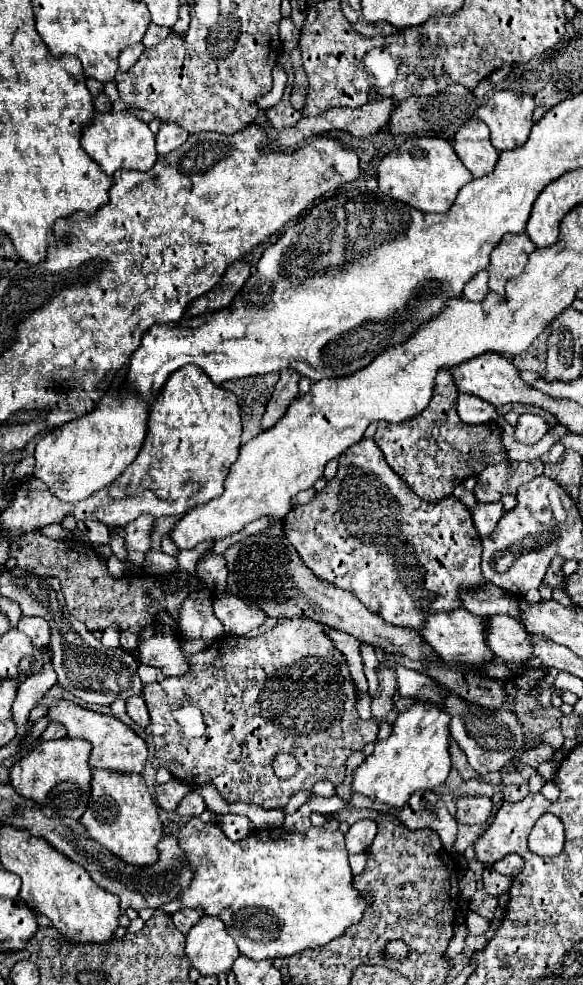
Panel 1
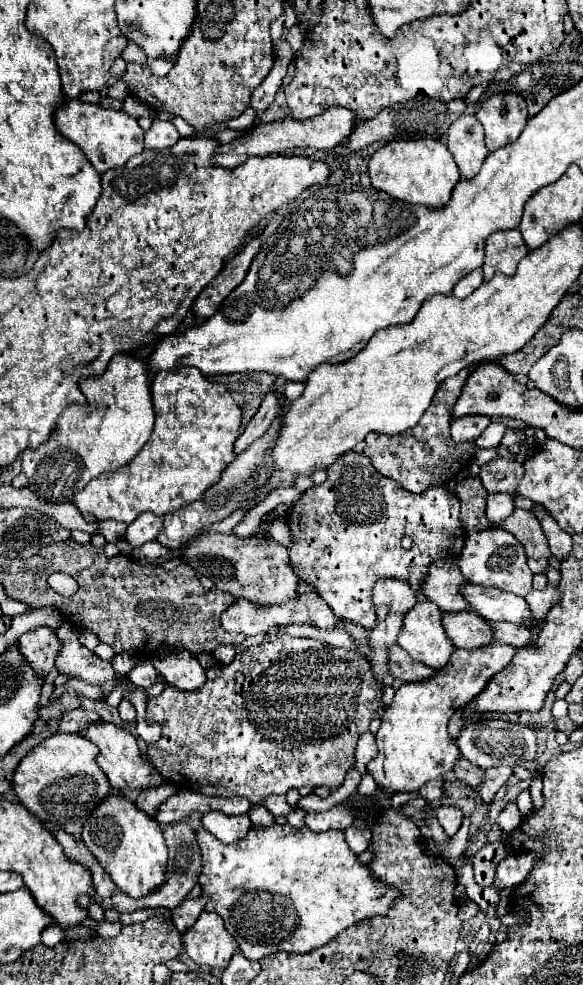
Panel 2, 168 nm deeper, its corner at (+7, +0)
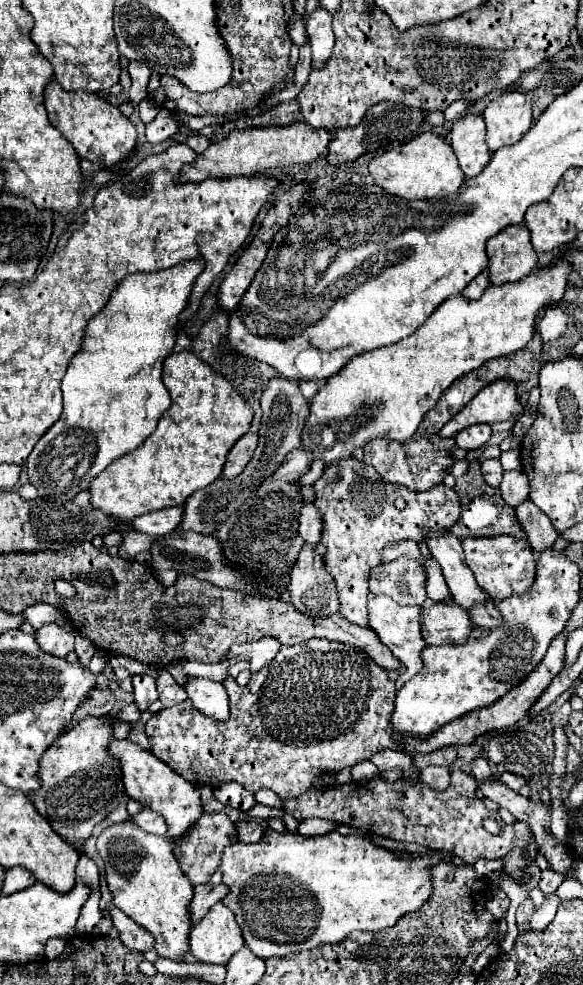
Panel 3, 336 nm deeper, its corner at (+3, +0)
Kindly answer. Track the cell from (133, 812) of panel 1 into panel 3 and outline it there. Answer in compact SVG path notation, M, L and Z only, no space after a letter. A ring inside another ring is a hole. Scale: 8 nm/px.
M124 820L104 828L96 840L96 848L106 864L112 902L154 936L158 956L182 960L188 952L188 932L192 928L188 920L192 884L180 870L168 838L148 834L132 820Z

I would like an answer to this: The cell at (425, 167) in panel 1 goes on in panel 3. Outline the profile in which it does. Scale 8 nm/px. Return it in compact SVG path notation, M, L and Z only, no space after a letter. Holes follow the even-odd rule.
M424 132L412 138L410 142L402 144L398 150L388 150L372 158L370 174L380 188L384 188L386 192L394 196L406 198L406 200L444 198L444 196L454 194L464 182L464 174L458 166L452 146L444 138L432 132Z

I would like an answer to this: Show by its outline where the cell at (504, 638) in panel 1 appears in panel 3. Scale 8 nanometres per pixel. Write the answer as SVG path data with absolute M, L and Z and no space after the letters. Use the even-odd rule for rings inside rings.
M454 602L422 608L422 634L426 634L428 644L464 644L472 628L468 610Z

